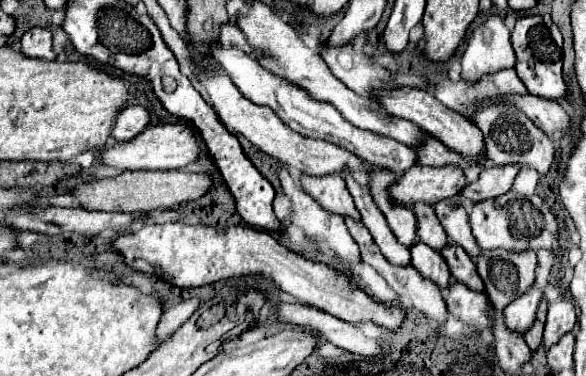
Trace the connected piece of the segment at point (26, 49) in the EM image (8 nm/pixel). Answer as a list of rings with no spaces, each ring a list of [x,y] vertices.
[[[34,27],[24,33],[22,37],[22,53],[26,57],[36,57],[36,59],[46,59],[54,61],[56,53],[52,49],[52,35],[48,29]]]

